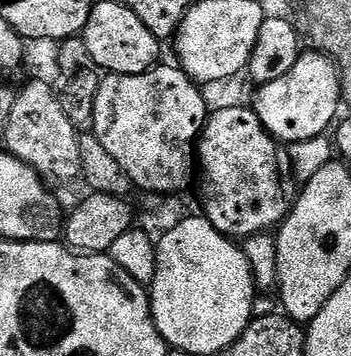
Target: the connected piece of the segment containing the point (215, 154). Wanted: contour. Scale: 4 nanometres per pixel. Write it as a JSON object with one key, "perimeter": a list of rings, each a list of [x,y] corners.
{"perimeter":[[[245,106],[210,113],[199,139],[199,170],[205,173],[205,183],[201,186],[205,193],[203,216],[218,232],[230,239],[244,240],[272,231],[284,222],[295,201],[295,186],[293,190],[292,184],[281,175],[281,154],[277,149],[277,139],[265,131],[256,109]]]}

